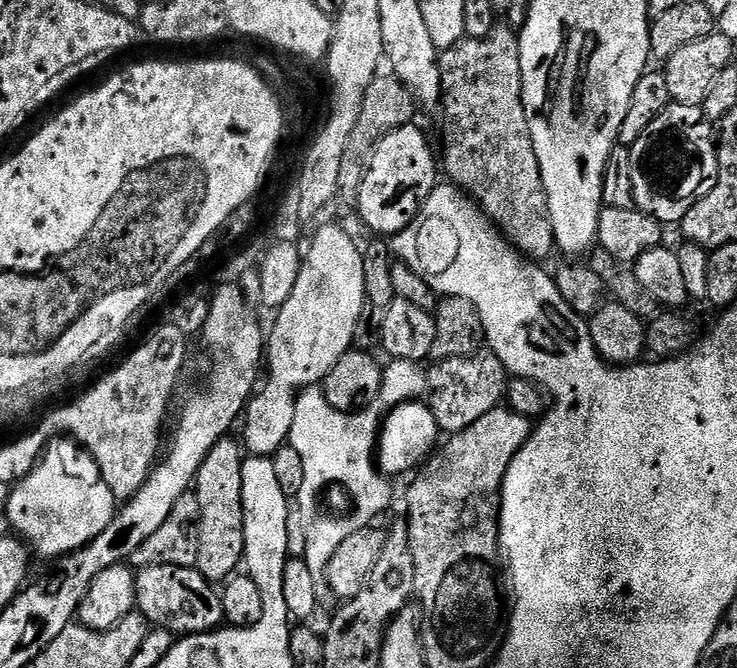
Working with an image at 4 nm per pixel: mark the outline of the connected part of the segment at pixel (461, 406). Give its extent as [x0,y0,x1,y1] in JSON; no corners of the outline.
[428,350,508,435]

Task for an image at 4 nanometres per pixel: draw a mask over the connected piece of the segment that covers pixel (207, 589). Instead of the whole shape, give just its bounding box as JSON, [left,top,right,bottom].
[136,564,225,637]

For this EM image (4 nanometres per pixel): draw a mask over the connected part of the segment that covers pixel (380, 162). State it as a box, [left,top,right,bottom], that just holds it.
[356,122,438,238]

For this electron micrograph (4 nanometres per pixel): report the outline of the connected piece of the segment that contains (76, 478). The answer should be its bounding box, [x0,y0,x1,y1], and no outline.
[8,438,118,558]

